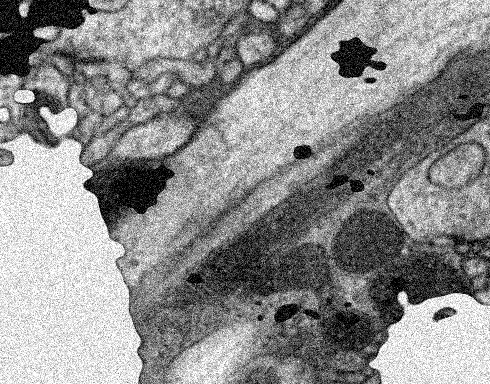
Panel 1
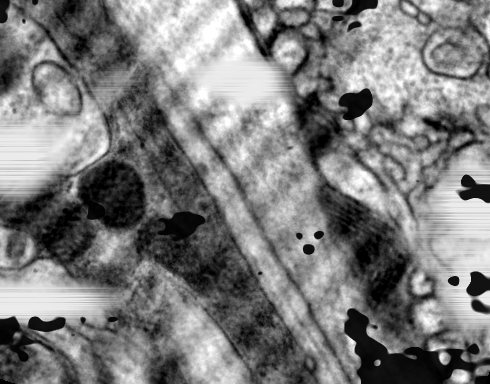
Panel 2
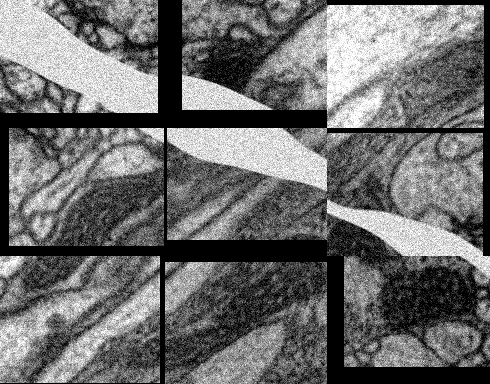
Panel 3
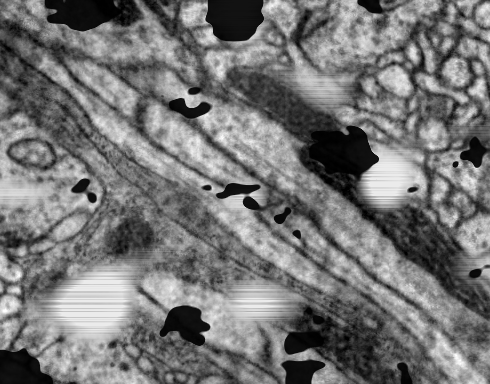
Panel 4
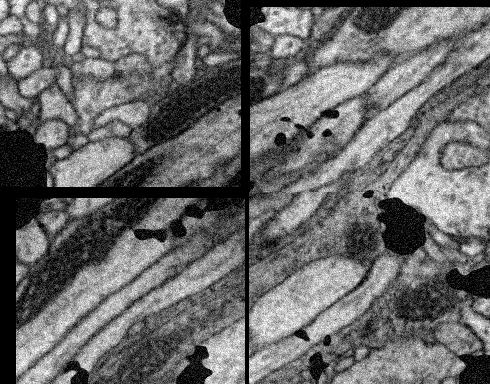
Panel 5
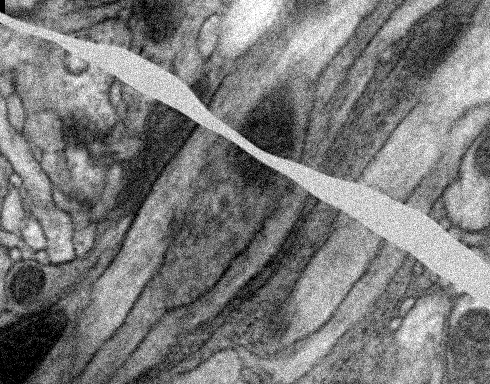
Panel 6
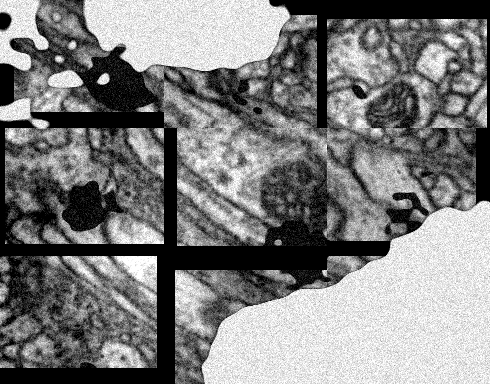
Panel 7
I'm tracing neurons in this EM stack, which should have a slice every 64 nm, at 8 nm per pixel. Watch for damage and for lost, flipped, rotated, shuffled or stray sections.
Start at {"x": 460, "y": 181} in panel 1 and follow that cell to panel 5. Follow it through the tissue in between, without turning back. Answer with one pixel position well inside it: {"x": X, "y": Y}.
{"x": 456, "y": 155}

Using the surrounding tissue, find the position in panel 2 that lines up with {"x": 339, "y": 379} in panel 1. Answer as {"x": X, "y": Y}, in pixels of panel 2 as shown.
{"x": 89, "y": 332}

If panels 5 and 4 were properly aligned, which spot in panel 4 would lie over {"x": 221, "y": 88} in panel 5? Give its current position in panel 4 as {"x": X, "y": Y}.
{"x": 263, "y": 94}

